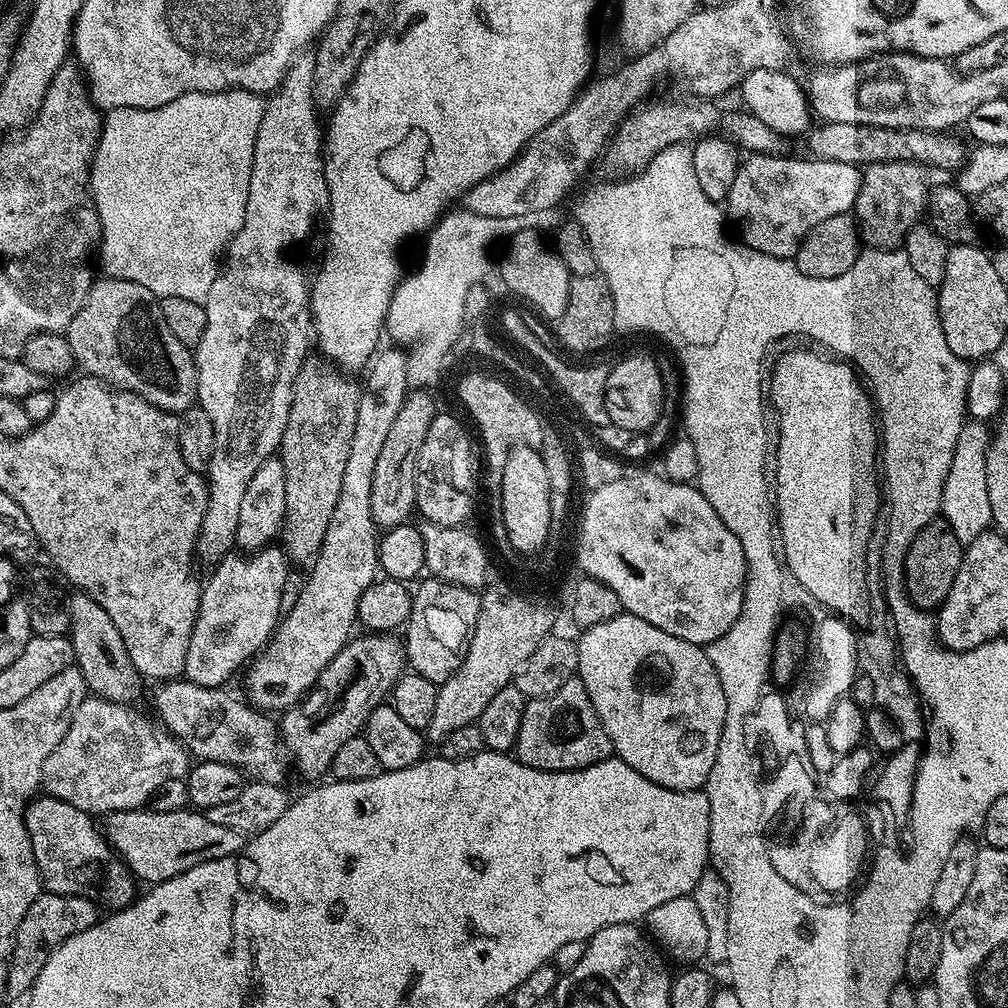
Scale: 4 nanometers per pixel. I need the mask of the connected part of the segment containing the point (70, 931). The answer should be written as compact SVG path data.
M41 891L40 897L26 910L26 918L22 918L22 926L18 926L16 941L12 947L12 955L8 957L8 990L7 999L19 1001L32 991L38 974L42 974L42 966L46 966L46 958L66 938L74 934L82 934L82 930L90 930L102 912L93 900L81 896L59 896L53 892Z

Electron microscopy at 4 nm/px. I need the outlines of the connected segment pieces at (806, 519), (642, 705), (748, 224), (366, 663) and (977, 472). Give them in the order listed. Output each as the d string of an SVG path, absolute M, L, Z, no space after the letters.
M796 348L772 368L770 404L780 415L780 437L774 440L774 520L780 523L778 548L787 575L789 572L824 610L832 613L840 608L840 616L844 612L856 616L860 630L870 632L879 625L879 615L874 611L882 598L878 595L882 584L870 580L870 560L879 564L882 552L879 547L868 549L876 528L876 515L882 512L878 424L874 419L873 401L853 365L840 358L824 356Z
M621 611L619 616L610 618L610 622L598 622L598 626L583 629L579 637L576 649L578 650L578 666L576 671L582 686L586 686L586 694L590 694L590 702L606 730L606 734L612 743L613 753L619 759L625 760L638 774L650 778L663 788L669 788L675 792L694 792L703 789L710 766L714 766L714 754L718 754L718 738L722 738L722 726L726 718L726 696L722 694L722 684L718 682L718 674L710 662L707 651L699 644L691 644L682 638L674 638L674 634L666 634L666 630L658 630L658 626L650 626L642 618L632 616L626 611Z
M752 154L747 159L744 165L741 163L733 171L730 194L726 197L727 215L731 223L732 220L736 223L736 228L740 231L739 239L747 248L753 248L762 254L771 256L795 257L801 236L814 230L818 222L826 222L826 218L834 218L834 214L851 213L856 207L862 172L855 164L822 162L807 158L795 160L792 154L779 156Z
M360 634L355 638L349 640L347 646L342 650L338 650L338 654L334 659L329 662L326 666L326 670L322 670L322 674L316 679L316 683L304 693L303 700L300 701L298 705L298 711L300 711L300 716L288 716L292 714L284 714L279 717L278 720L278 731L280 734L281 741L286 749L287 755L296 763L296 768L305 776L306 779L312 780L308 782L316 782L321 779L320 775L327 773L332 767L334 762L334 754L342 746L342 742L346 742L349 738L354 738L355 736L361 735L363 726L366 721L370 718L370 714L379 706L379 704L385 703L386 697L391 693L392 687L396 685L396 679L399 676L404 675L406 671L406 653L404 651L404 641L399 635L396 634Z
M965 421L959 431L954 457L942 488L941 515L954 530L961 544L967 546L980 537L992 524L990 496L986 488L985 454L990 438L990 428L985 421Z

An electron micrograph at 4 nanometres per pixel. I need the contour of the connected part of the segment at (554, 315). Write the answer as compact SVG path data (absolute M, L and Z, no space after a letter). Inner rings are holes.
M524 228L507 241L504 261L500 264L500 276L504 284L516 296L533 304L549 322L559 320L568 305L572 276L562 258L543 240L535 228Z

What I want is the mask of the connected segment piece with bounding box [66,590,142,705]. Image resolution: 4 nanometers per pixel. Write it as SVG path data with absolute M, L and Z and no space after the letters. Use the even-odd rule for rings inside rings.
M73 591L72 597L67 597L68 636L72 642L72 658L75 667L80 669L82 678L88 683L91 695L100 696L115 704L131 705L136 691L140 688L142 677L137 672L134 662L130 662L130 654L126 654L126 642L122 634L118 634L118 626L85 592Z

